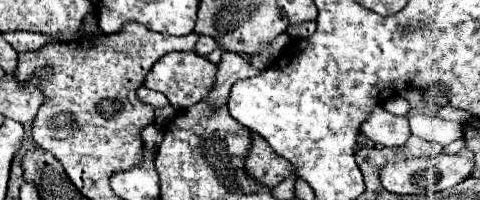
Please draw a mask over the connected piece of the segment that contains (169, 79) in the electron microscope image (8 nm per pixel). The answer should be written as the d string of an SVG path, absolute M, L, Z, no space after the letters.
M173 51L169 55L163 55L155 63L155 67L147 75L145 87L161 91L175 109L187 109L187 107L203 101L209 95L209 91L215 85L215 77L217 77L217 65L215 63L207 61L205 57L201 57L201 55L193 53L193 51L191 53Z

